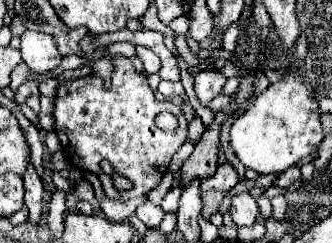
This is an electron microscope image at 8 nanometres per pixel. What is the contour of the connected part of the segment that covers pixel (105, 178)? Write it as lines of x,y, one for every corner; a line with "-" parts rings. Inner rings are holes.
113,57
113,77
107,85
97,75
87,75
75,81
65,81
57,89
55,97
55,131
67,153
67,159
73,167
81,171
97,173
101,179
101,187
111,199
133,199
139,195
147,195
157,187
173,153
187,141
187,121
179,105
173,101
157,101
153,91
149,89
147,77
137,73
127,57
-
161,111
171,111
179,127
175,131
163,131
157,127
155,117
-
107,159
113,165
115,175
127,177
133,187
127,191
119,191
113,185
111,175
101,173
101,161

